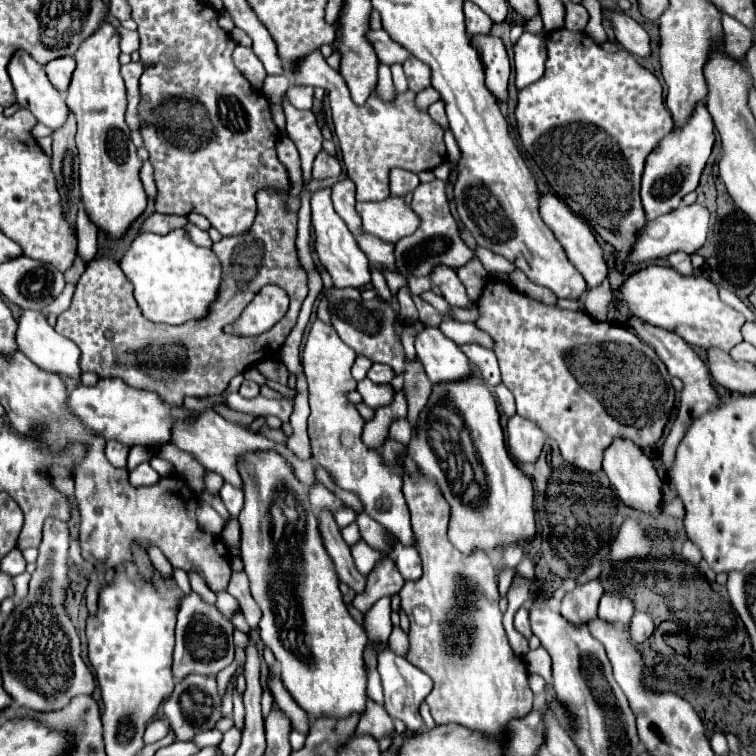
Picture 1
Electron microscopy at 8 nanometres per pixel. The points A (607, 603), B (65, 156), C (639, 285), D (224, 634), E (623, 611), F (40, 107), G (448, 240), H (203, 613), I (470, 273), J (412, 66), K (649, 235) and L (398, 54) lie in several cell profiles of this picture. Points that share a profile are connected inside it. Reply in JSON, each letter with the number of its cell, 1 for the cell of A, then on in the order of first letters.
{"A":1,"B":2,"C":3,"D":4,"E":1,"F":5,"G":6,"H":4,"I":7,"J":8,"K":9,"L":10}

